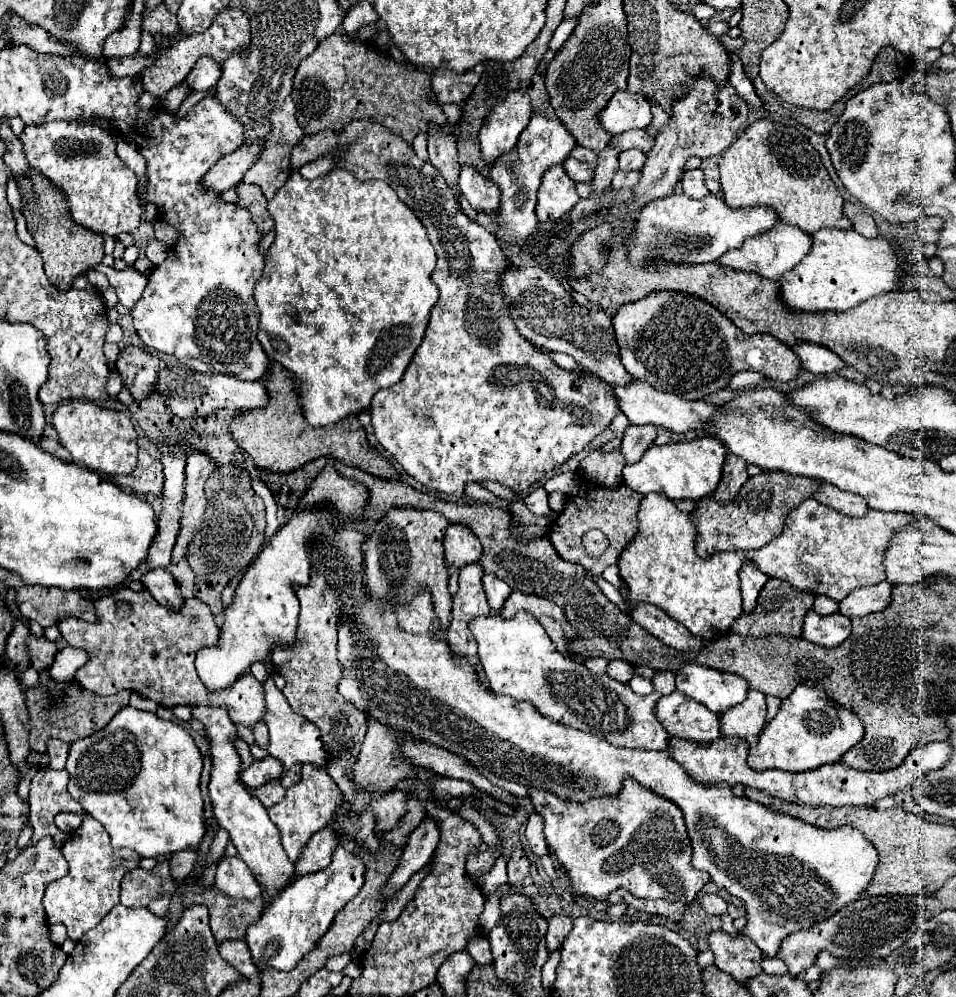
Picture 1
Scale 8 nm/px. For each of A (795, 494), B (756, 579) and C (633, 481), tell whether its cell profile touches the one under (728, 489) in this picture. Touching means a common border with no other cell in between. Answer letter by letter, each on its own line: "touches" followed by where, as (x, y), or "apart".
A: touches (731, 500)
B: apart
C: touches (721, 475)

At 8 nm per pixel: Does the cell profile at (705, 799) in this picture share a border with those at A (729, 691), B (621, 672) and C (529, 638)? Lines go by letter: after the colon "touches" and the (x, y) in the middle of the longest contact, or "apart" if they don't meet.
A: apart
B: apart
C: touches (566, 725)

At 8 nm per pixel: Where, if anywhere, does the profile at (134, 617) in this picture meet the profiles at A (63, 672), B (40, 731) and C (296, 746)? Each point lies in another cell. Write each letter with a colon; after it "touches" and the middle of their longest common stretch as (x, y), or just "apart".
A: touches (86, 657)
B: touches (98, 693)
C: touches (264, 702)

